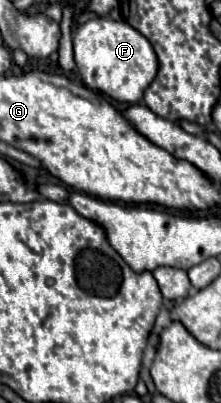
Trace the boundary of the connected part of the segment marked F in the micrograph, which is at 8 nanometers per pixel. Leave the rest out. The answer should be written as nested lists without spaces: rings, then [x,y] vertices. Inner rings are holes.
[[[91,18],[73,36],[75,62],[83,84],[117,102],[137,104],[157,76],[157,54],[149,40],[123,20]]]

